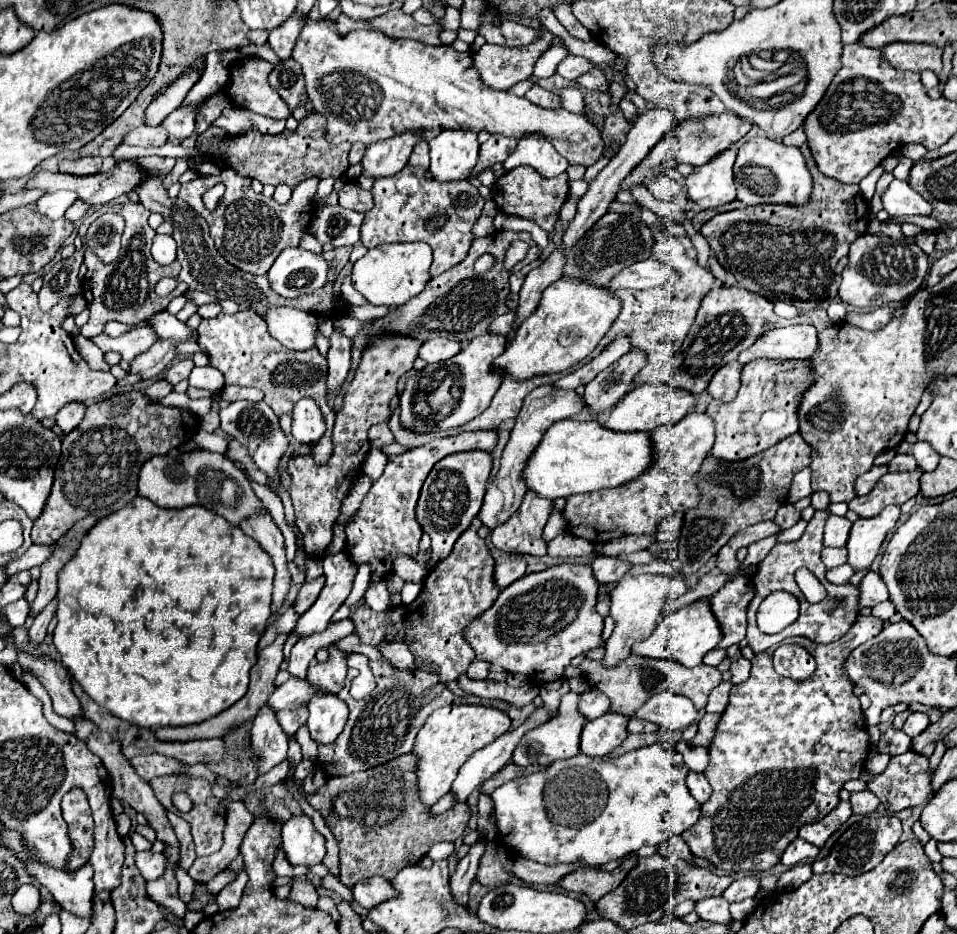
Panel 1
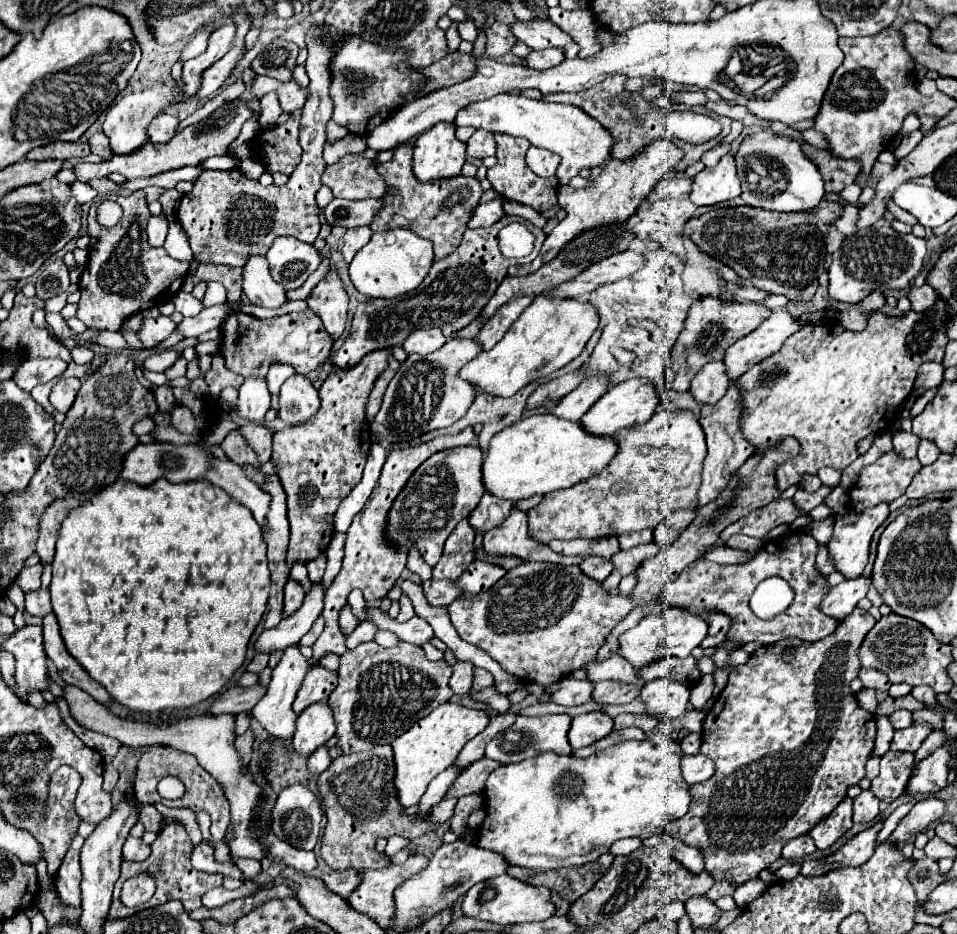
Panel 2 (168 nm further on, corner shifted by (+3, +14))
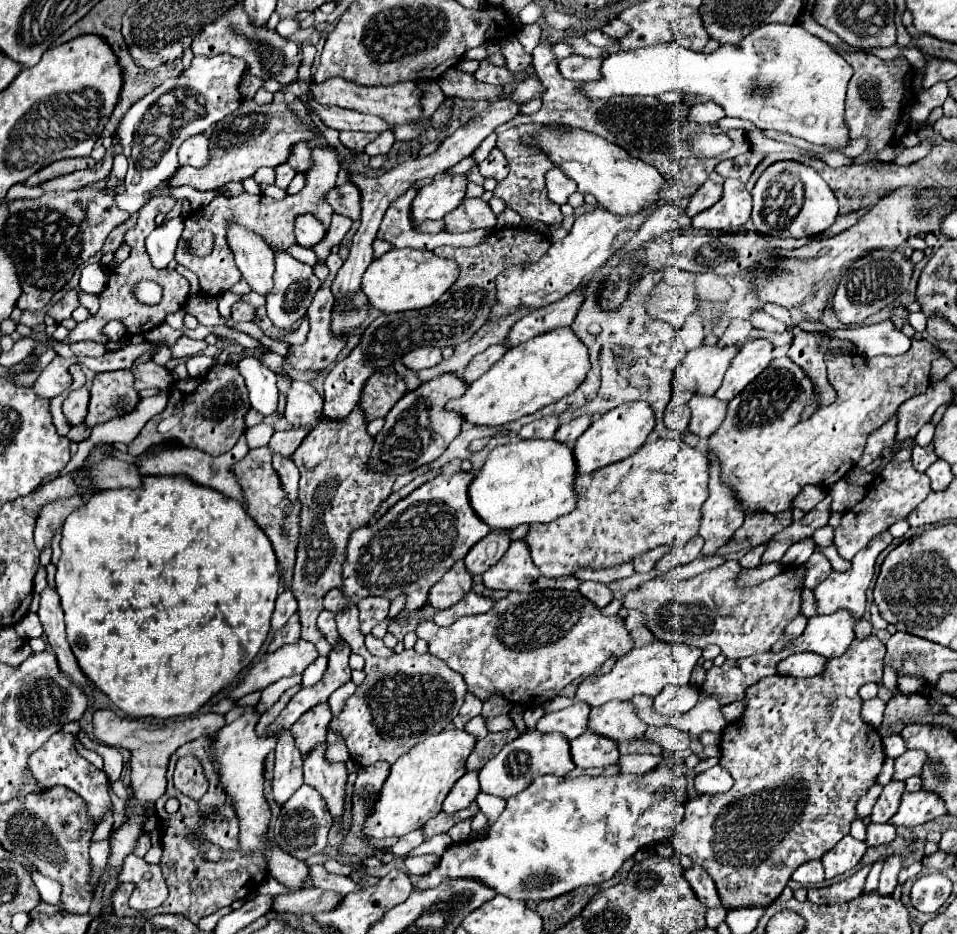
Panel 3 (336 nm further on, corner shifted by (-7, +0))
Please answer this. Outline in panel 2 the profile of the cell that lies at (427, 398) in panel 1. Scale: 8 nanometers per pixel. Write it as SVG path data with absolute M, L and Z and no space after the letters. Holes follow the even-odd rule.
M449 338L447 344L433 354L407 356L407 360L399 366L397 374L385 390L381 410L369 422L373 444L409 442L413 438L419 438L421 434L447 428L457 422L469 410L473 398L477 396L477 390L473 390L469 382L457 378L457 372L479 352L481 348L475 344L475 340Z

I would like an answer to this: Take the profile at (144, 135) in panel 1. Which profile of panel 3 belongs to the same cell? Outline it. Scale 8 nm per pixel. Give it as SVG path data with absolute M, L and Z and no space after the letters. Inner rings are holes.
M195 134L189 136L181 146L179 146L179 162L189 164L189 166L203 166L209 162L209 152L207 152L207 136L205 134Z

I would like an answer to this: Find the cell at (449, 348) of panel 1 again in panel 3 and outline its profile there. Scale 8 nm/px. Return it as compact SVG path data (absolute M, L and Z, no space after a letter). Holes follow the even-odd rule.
M425 346L425 348L417 348L417 350L411 350L409 354L403 356L403 364L415 372L423 370L423 368L431 368L435 364L439 364L443 360L441 356L441 348L435 348L435 346Z

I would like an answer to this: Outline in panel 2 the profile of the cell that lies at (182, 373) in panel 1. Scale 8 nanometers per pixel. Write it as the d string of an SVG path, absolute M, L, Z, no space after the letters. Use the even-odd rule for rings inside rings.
M153 350L153 352L145 358L143 366L145 366L147 370L153 370L153 372L165 372L165 370L177 360L177 356L179 356L177 350Z

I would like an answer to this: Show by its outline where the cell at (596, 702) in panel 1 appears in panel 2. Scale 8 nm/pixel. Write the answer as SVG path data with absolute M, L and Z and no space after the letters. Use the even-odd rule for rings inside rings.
M567 676L561 680L559 690L551 694L551 702L561 706L579 706L591 700L591 692L593 692L591 680L575 680L573 676Z

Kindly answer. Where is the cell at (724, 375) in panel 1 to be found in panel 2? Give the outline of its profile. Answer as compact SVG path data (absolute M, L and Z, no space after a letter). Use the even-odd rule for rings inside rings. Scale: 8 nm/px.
M709 362L695 374L689 392L699 402L699 406L703 404L713 406L717 400L725 396L727 388L729 388L729 378L725 378L723 362Z

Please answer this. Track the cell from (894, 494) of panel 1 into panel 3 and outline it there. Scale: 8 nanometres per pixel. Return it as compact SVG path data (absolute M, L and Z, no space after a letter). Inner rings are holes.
M909 460L907 462L891 462L891 464L895 464L895 466L883 468L883 472L879 474L879 480L869 486L867 496L855 508L851 508L849 512L843 514L841 526L835 530L835 546L837 546L837 552L845 560L851 560L861 548L867 546L867 542L873 536L885 532L897 520L903 520L931 492L927 476L917 472Z

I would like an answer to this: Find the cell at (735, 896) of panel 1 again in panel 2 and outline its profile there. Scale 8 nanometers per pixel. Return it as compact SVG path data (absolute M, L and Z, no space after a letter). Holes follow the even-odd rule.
M715 882L715 884L709 888L709 892L705 894L705 898L709 898L711 902L715 902L715 900L719 900L721 896L729 896L729 894L733 894L733 892L735 892L735 888L729 886L729 882Z

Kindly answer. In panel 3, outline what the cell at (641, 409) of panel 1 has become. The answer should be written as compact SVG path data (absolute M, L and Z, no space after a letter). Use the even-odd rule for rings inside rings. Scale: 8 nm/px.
M631 402L631 404L621 404L613 410L609 410L607 414L603 414L599 420L595 420L585 432L583 436L579 436L579 440L575 442L575 460L579 466L579 474L587 474L593 472L595 468L603 468L607 464L615 464L631 454L635 454L637 448L641 448L647 440L647 436L653 432L655 426L655 414L651 412L649 404L639 402Z

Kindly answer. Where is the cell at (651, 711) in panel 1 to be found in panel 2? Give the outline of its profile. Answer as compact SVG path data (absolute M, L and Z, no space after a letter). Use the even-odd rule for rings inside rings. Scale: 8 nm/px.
M655 678L645 684L639 698L645 702L649 714L679 718L689 702L689 686L669 678Z

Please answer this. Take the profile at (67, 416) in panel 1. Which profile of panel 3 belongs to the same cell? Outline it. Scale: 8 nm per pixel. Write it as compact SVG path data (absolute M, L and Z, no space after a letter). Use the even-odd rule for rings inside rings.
M79 388L73 390L65 402L63 402L63 414L67 418L67 422L71 426L77 426L85 420L87 416L87 404L89 404L89 390L87 388Z

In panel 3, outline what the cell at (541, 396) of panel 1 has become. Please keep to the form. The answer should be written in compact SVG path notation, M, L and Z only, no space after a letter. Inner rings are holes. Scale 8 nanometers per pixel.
M491 530L479 544L475 544L467 556L465 556L465 566L471 574L483 574L489 570L493 564L499 562L499 558L507 552L511 544L511 530Z

